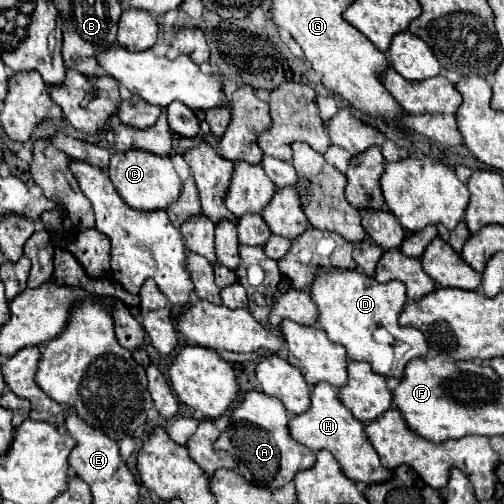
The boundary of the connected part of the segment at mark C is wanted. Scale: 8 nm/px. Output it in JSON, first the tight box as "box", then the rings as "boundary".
{"box":[107,150,181,212],"boundary":[[[127,150],[127,152],[113,152],[111,164],[107,170],[115,190],[119,196],[135,210],[141,212],[153,212],[153,210],[167,210],[175,198],[181,194],[181,180],[173,168],[171,158],[167,156],[155,156],[151,152],[143,150]]]}

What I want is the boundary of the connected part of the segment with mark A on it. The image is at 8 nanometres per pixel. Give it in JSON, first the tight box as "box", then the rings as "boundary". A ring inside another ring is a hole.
{"box":[215,390,315,490],"boundary":[[[251,390],[233,408],[233,422],[215,442],[215,448],[227,450],[237,458],[237,472],[251,484],[277,490],[289,484],[297,472],[315,464],[315,452],[299,444],[289,434],[289,414],[277,398]]]}

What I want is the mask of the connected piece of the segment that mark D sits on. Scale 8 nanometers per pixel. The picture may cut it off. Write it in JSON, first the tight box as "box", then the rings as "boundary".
{"box":[311,268,429,378],"boundary":[[[319,268],[319,276],[311,286],[311,298],[319,308],[319,326],[327,336],[347,348],[349,360],[365,360],[377,374],[403,378],[407,362],[429,352],[429,344],[419,330],[399,326],[399,314],[407,304],[405,286],[399,280],[379,284],[357,270],[325,272]]]}

